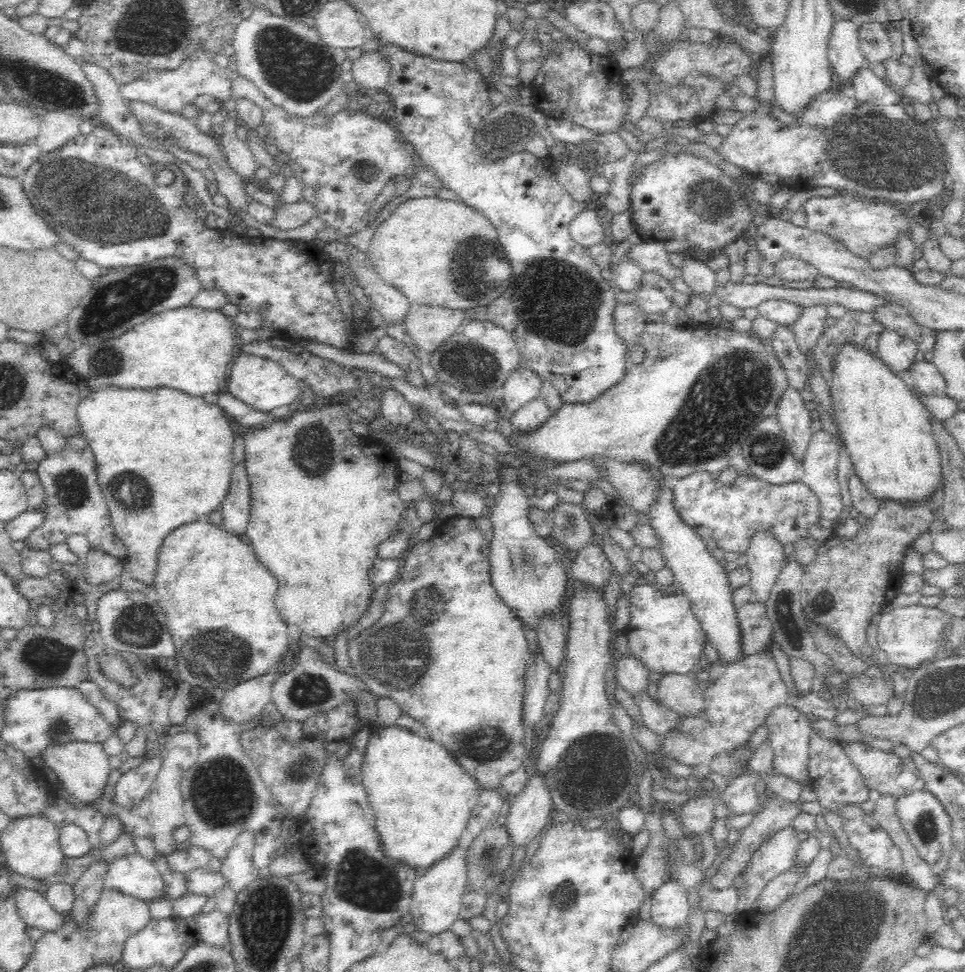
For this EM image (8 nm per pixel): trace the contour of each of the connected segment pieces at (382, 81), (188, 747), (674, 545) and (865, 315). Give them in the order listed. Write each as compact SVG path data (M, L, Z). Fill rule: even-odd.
M376 51L362 53L351 62L352 78L358 88L368 88L368 90L385 88L390 65Z
M178 733L172 738L163 739L159 745L159 757L162 759L161 769L159 770L156 781L148 785L145 796L136 805L129 803L129 806L120 805L116 799L116 786L118 786L119 773L116 769L111 769L111 778L108 780L106 792L108 798L100 801L101 813L108 815L118 815L126 827L125 832L150 838L154 842L156 851L164 852L166 855L176 850L188 849L191 844L187 840L185 843L177 844L174 840L174 831L186 824L183 797L179 790L179 781L182 770L195 764L198 754L198 737L194 733Z
M633 459L629 461L629 463L638 465L640 469L648 472L648 477L652 477L654 483L656 483L656 486L654 486L654 489L656 489L654 498L652 498L652 502L648 504L645 513L648 515L650 526L654 529L656 537L658 537L658 547L664 559L664 566L670 568L674 573L675 589L688 598L695 617L700 621L704 632L707 634L707 642L718 652L718 662L728 666L744 660L748 654L746 654L743 649L743 632L739 625L736 606L734 606L733 591L735 589L732 588L730 584L728 566L726 566L725 562L720 562L712 556L706 547L706 540L704 540L703 536L700 536L697 530L682 518L681 512L675 503L676 497L673 488L667 481L667 477L657 468L648 465L646 461Z
M848 309L842 318L828 316L824 330L813 347L818 365L829 373L833 355L840 344L854 342L863 346L869 335L879 335L882 330L884 327L875 320L871 311Z

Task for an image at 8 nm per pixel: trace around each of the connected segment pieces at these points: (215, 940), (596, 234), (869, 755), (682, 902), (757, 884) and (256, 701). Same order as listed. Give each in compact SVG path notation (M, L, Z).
M215 909L209 913L200 913L194 918L198 918L195 927L202 941L210 946L229 950L231 940L228 915Z
M588 208L582 209L570 220L569 235L583 248L607 242L596 211Z
M840 741L840 744L848 760L860 771L868 789L898 797L917 789L924 789L918 769L908 757L900 758L893 750L870 747L866 743Z
M674 878L667 879L651 898L652 923L668 930L685 925L690 911L689 898L676 885Z
M792 825L778 830L752 856L746 870L747 887L739 893L738 913L751 910L766 883L790 871L802 836Z
M273 670L227 690L219 702L220 713L226 722L245 728L249 721L257 718L264 705L271 700L277 677L276 670Z

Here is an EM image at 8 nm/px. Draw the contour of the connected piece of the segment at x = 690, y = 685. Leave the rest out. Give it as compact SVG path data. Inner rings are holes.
M678 672L662 673L654 677L658 699L678 714L702 710L701 689L694 675Z

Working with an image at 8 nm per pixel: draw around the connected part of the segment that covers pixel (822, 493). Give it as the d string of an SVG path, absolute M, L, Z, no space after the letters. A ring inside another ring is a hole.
M816 428L811 436L808 452L804 458L804 464L799 472L799 479L818 497L821 516L828 521L838 523L845 515L846 506L842 504L842 495L838 486L838 461L840 458L839 444L828 432Z

